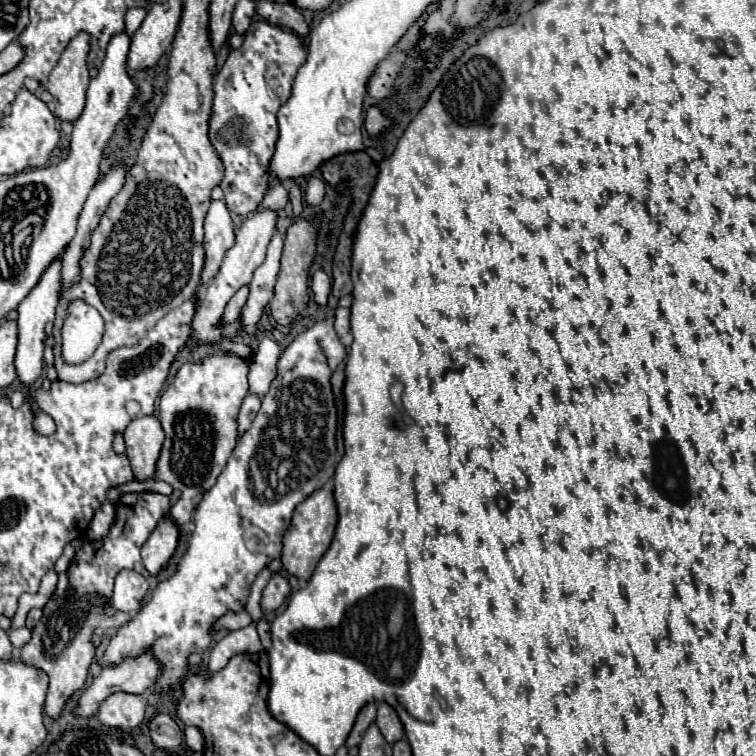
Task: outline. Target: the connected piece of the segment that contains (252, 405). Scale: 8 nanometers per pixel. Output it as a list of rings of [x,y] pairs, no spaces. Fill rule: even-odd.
[[[249,394],[249,396],[243,400],[241,412],[239,412],[239,434],[243,434],[245,430],[249,430],[249,426],[251,426],[251,422],[255,420],[259,408],[261,408],[261,398],[259,398],[259,396]]]

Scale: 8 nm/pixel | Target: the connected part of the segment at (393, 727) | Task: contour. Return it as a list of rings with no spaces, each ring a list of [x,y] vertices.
[[[381,702],[377,706],[377,726],[381,730],[381,734],[387,738],[389,744],[405,738],[405,730],[403,730],[403,724],[397,716],[397,712],[387,704],[387,702]]]

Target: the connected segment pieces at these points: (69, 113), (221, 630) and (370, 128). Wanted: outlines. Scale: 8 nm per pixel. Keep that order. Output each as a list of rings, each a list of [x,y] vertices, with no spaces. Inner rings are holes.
[[[79,32],[61,54],[61,60],[49,74],[45,88],[55,98],[55,116],[59,120],[75,122],[85,108],[85,92],[89,86],[89,52],[91,36]]]
[[[245,610],[239,612],[239,614],[233,614],[233,612],[225,614],[223,618],[219,618],[215,622],[215,638],[213,638],[213,642],[221,640],[225,632],[231,632],[231,630],[239,630],[239,628],[249,626],[251,620],[251,616]]]
[[[375,106],[369,108],[367,116],[365,116],[365,128],[369,134],[379,134],[381,130],[385,130],[389,126],[389,120],[383,116],[381,110],[377,110]]]

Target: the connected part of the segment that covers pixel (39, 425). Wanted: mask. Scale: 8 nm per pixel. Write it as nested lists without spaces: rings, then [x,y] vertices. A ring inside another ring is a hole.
[[[33,410],[33,428],[35,432],[39,432],[41,436],[49,436],[55,432],[55,422],[51,420],[51,416],[47,416],[45,412]]]

